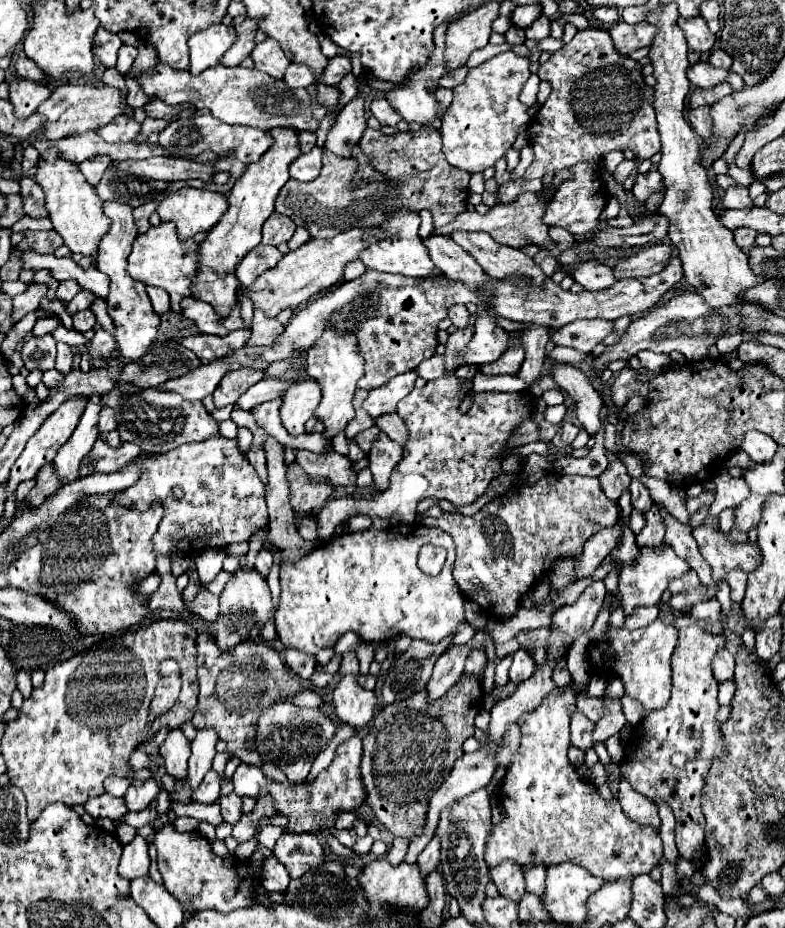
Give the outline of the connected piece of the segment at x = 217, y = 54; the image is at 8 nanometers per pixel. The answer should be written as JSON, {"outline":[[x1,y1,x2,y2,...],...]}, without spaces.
{"outline":[[223,23,209,25,205,31,193,35,189,39,191,75,199,75,207,67,217,65,233,43,235,43,235,29]]}

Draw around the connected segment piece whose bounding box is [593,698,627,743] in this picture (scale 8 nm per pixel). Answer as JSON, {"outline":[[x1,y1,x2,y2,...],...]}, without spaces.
{"outline":[[605,698,605,704,605,715,597,721,595,731,593,731,595,743,607,741,611,735,617,735,623,729,623,725,627,723,623,709,621,709,621,699]]}

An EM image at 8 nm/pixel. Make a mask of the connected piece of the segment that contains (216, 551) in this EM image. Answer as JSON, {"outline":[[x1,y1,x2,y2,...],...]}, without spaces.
{"outline":[[209,547,205,551,201,551,195,557,195,565,197,565,197,573,199,573,199,581,203,585,207,585,209,581,213,581,217,577,217,573,222,570,223,559,225,559,225,551,219,547]]}

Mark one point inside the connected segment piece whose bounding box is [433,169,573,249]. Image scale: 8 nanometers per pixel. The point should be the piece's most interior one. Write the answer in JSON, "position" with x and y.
{"position":[517,224]}

